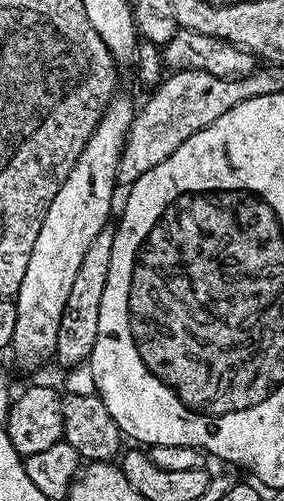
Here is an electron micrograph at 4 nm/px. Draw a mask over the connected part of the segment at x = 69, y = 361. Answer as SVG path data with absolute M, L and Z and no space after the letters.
M110 228L101 230L97 239L89 243L89 251L85 251L81 267L77 267L77 276L73 278L73 287L69 291L69 299L65 299L65 311L57 327L57 343L53 354L54 360L59 360L63 367L84 364L90 358L93 343L97 341L97 315L101 315L101 295L105 295L114 238L115 234Z

